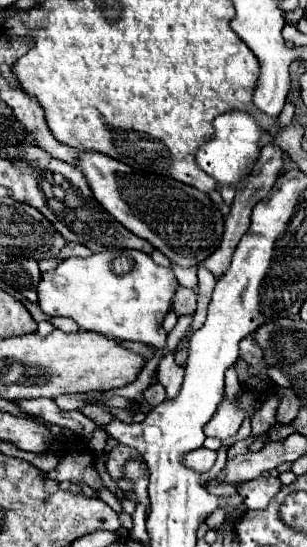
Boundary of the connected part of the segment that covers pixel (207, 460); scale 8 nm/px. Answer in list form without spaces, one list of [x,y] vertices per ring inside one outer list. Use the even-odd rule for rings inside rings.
[[[200,447],[197,451],[191,451],[189,455],[183,457],[183,463],[199,473],[205,473],[209,471],[213,465],[215,465],[215,459],[217,459],[217,453],[205,447]]]

